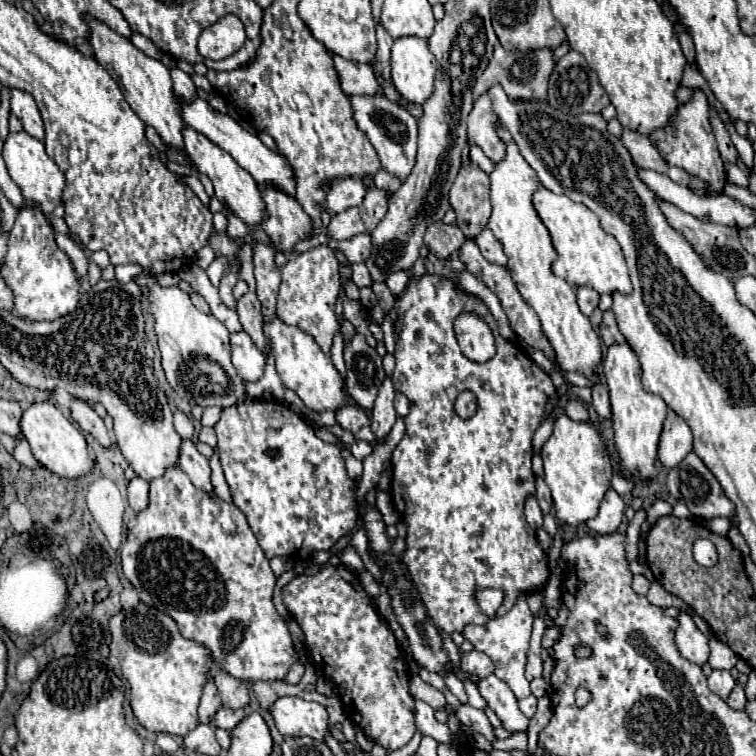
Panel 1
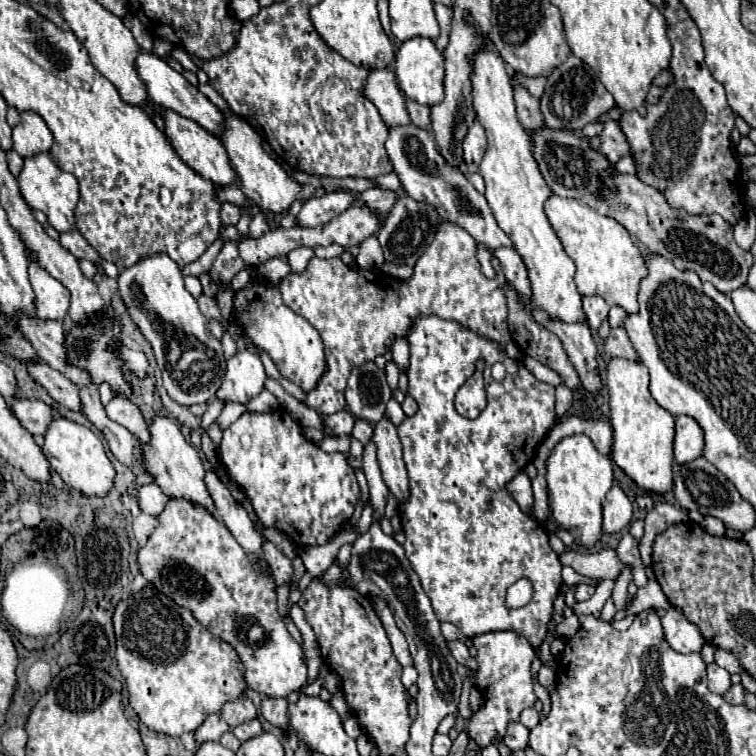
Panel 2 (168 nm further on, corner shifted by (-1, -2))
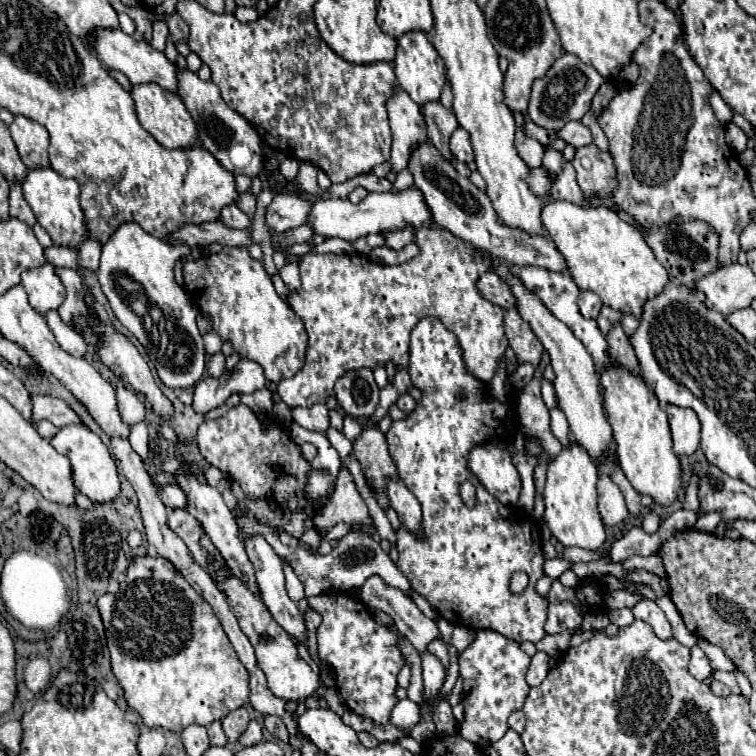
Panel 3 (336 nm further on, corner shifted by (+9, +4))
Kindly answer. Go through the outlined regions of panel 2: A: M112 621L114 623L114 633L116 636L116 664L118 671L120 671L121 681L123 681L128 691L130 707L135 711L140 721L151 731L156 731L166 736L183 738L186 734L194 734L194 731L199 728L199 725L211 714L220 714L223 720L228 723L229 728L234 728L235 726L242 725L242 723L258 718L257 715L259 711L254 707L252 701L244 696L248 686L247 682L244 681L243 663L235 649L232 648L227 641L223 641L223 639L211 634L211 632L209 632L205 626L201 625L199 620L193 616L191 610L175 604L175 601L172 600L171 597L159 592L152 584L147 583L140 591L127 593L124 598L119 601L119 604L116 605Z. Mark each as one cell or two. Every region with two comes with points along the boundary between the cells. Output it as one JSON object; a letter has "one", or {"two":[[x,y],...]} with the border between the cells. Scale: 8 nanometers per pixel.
{"A":{"two":[[243,696],[229,700],[222,707],[220,713]]}}

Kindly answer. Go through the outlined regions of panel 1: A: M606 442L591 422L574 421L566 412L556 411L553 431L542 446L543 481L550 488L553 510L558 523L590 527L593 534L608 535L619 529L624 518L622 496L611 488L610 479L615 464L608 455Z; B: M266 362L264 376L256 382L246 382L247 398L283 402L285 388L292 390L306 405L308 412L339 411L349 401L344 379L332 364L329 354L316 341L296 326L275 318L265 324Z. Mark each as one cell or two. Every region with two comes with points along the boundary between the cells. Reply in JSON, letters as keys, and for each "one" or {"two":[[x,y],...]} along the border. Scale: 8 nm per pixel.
{"A":{"two":[[610,487],[601,498],[597,513],[587,520],[584,525]]},"B":{"two":[[267,338],[270,342],[277,375],[285,387]]}}

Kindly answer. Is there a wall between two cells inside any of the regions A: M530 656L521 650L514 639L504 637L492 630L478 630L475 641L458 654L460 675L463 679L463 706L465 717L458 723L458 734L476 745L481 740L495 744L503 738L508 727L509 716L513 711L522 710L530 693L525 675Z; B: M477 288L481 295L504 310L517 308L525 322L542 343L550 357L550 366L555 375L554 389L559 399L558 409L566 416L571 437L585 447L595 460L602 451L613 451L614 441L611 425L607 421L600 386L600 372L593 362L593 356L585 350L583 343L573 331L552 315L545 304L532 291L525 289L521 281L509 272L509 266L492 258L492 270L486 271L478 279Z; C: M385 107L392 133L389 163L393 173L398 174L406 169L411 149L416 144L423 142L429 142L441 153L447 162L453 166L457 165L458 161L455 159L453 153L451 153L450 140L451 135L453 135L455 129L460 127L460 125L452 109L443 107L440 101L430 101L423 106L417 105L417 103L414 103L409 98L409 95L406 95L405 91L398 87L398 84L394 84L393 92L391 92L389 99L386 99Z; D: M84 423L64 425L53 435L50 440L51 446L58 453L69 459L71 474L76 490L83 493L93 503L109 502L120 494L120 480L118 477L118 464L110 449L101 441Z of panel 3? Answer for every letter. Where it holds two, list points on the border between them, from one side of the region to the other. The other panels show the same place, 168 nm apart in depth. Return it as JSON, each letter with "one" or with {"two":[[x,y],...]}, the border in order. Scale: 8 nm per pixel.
{"A":"one","B":{"two":[[492,270],[506,281],[516,298],[516,307]]},"C":{"two":[[420,106],[422,128],[426,141]]},"D":"one"}

